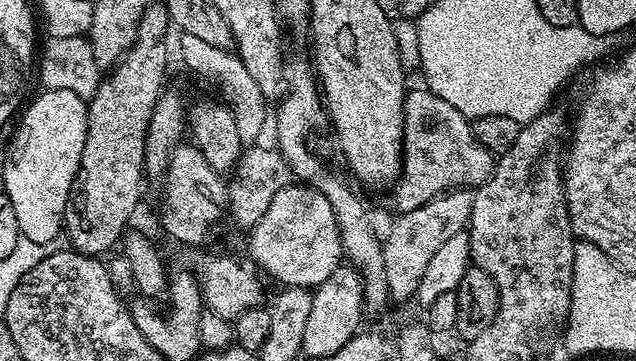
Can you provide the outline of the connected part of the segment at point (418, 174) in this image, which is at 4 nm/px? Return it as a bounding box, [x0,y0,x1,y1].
[392,87,494,213]

